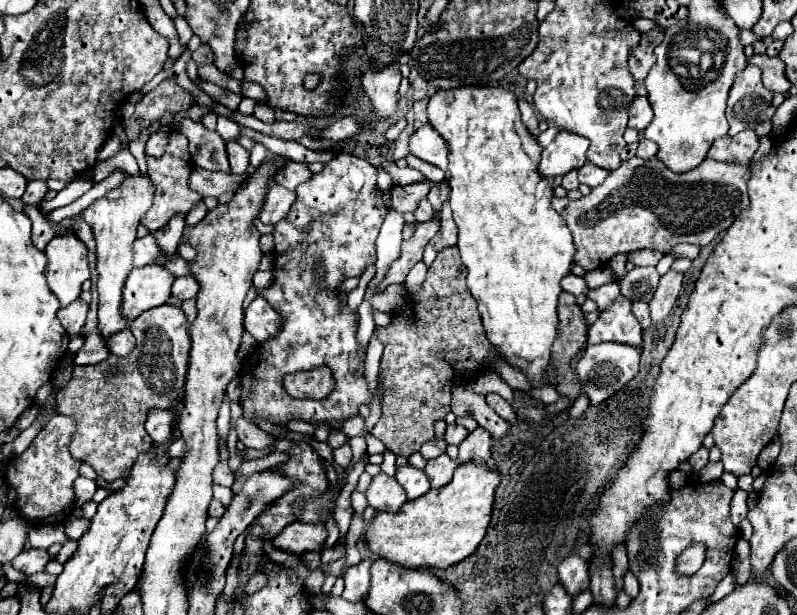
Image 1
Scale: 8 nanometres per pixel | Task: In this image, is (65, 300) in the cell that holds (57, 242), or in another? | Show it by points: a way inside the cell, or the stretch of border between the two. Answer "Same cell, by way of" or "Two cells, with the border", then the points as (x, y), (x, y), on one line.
Same cell, by way of (64, 271)

